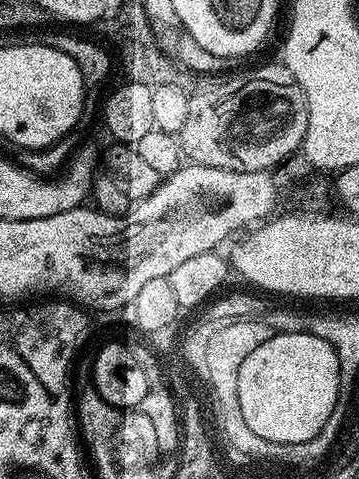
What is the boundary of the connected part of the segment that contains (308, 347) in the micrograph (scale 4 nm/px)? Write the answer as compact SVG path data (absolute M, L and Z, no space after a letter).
M308 332L273 334L241 363L237 398L245 425L269 442L301 443L318 434L339 394L339 363L333 346Z

